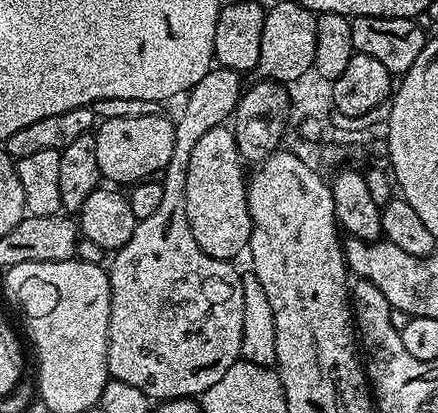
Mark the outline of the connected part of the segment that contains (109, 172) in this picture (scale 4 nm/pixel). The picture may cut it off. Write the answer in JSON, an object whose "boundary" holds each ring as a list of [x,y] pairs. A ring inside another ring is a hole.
{"boundary":[[[156,113],[154,115],[144,115],[144,116],[126,116],[120,119],[106,119],[101,121],[99,125],[95,127],[94,137],[96,140],[96,155],[98,156],[98,168],[100,169],[101,179],[110,181],[112,184],[120,184],[116,182],[128,182],[127,184],[135,184],[137,182],[142,182],[151,179],[153,176],[159,175],[163,170],[165,170],[170,164],[170,156],[174,156],[174,144],[176,143],[176,127],[174,125],[173,119],[170,117],[163,118],[163,113]]]}

